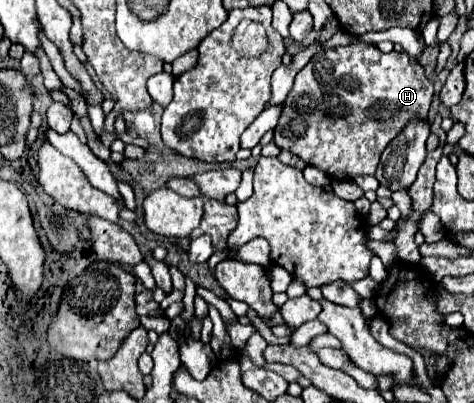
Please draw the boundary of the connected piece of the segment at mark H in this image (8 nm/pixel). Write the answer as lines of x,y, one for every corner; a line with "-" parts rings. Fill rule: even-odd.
352,42
348,46
320,48
310,62
296,74
294,88
290,90
278,126
274,128
274,144
280,150
290,150
304,164
316,166
332,180
350,180
362,174
374,174
384,148
414,120
426,120
434,86
426,78
424,68
406,52
382,54
376,46

